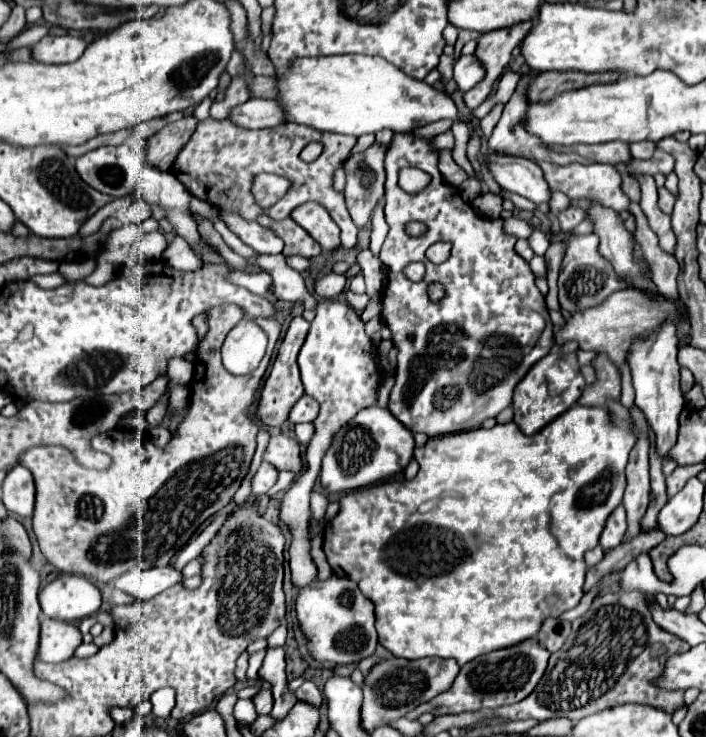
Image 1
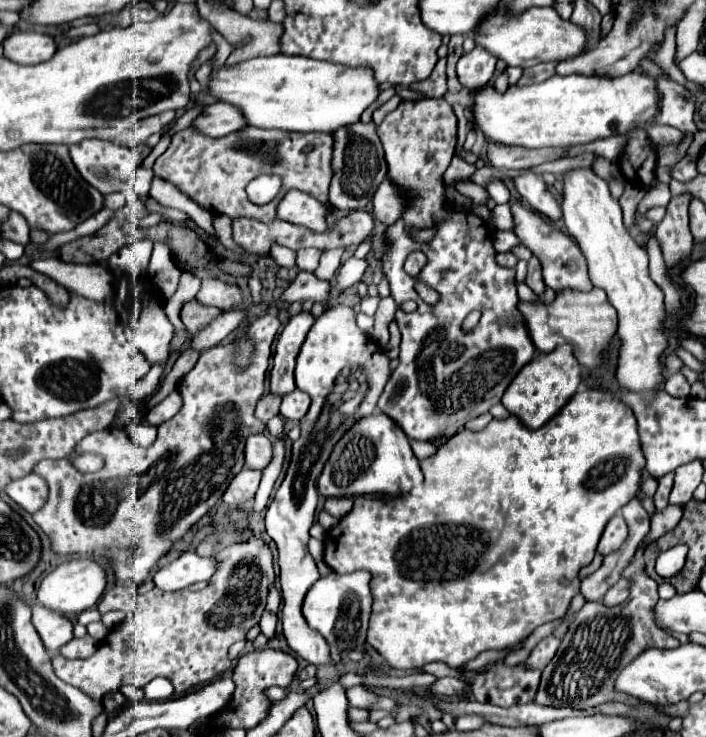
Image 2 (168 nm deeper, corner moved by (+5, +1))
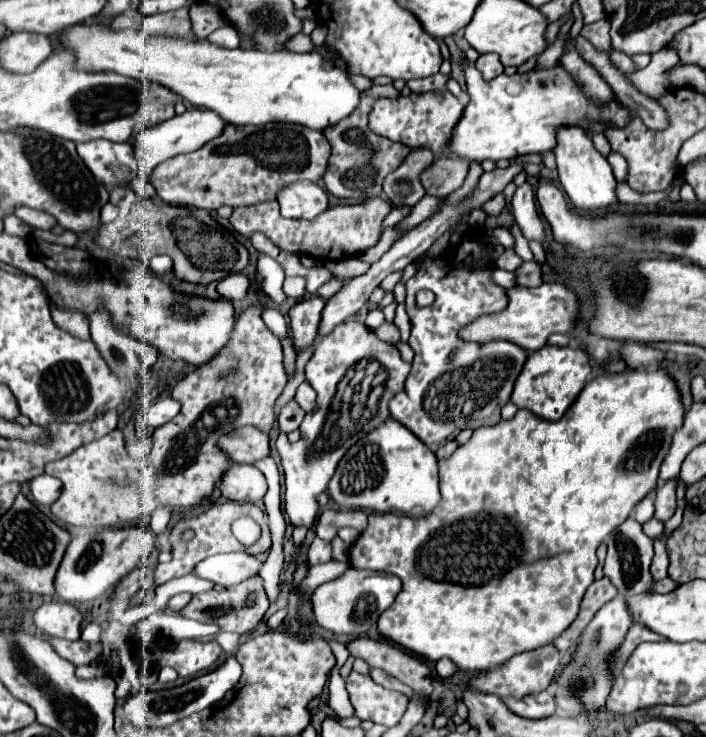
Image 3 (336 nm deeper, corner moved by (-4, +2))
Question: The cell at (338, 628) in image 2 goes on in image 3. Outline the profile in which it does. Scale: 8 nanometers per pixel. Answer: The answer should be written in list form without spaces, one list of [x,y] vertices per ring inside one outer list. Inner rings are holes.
[[[350,567],[338,579],[322,583],[320,587],[314,589],[312,611],[316,623],[336,635],[348,635],[348,637],[368,635],[374,629],[380,613],[392,605],[400,589],[402,589],[402,581],[392,573],[384,575],[378,571]]]

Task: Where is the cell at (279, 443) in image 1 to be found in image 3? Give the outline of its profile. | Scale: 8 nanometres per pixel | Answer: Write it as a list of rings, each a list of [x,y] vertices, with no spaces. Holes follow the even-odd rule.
[[[240,427],[232,433],[222,435],[216,445],[236,463],[254,463],[268,457],[268,435],[260,433],[256,427]]]

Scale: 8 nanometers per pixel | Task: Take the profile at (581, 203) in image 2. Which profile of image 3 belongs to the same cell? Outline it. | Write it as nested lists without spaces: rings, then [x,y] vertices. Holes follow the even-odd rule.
[[[576,125],[560,127],[558,133],[556,133],[554,155],[556,155],[560,183],[562,183],[566,195],[570,197],[570,201],[576,209],[590,211],[590,213],[600,213],[600,211],[608,209],[610,203],[618,201],[616,193],[614,193],[616,179],[612,175],[612,167],[608,165],[606,157],[602,157],[594,149],[592,139],[588,137],[588,133],[582,127],[576,127]]]

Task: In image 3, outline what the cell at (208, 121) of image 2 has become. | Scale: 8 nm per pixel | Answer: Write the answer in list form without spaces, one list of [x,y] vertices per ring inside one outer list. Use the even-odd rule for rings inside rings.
[[[188,109],[186,113],[174,115],[172,119],[164,121],[164,123],[144,127],[136,135],[136,143],[134,143],[142,175],[148,175],[158,163],[162,163],[166,159],[172,159],[176,155],[200,149],[200,145],[208,143],[212,137],[218,137],[218,133],[224,129],[224,125],[226,123],[216,113],[212,113],[210,109],[192,109],[192,111]]]

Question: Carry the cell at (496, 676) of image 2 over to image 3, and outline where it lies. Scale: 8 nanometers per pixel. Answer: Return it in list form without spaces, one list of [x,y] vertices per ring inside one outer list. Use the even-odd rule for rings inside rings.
[[[538,693],[532,697],[526,697],[524,701],[516,701],[516,699],[504,699],[504,703],[520,717],[524,719],[544,719],[554,715],[556,711],[556,703],[552,701],[550,693]]]

